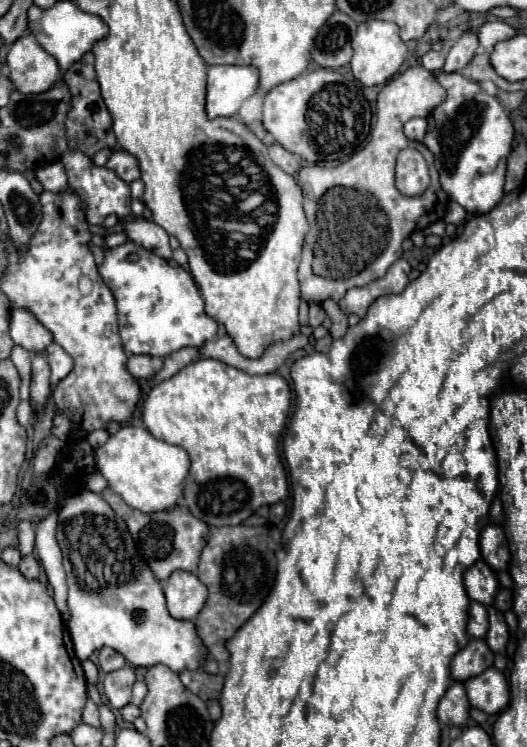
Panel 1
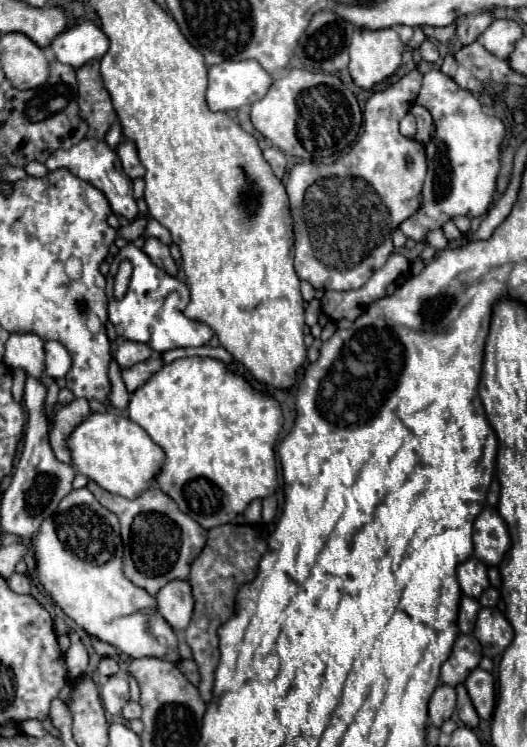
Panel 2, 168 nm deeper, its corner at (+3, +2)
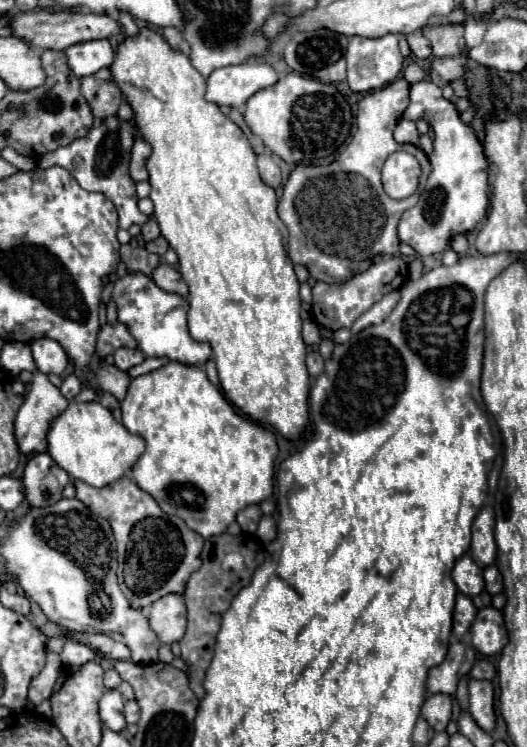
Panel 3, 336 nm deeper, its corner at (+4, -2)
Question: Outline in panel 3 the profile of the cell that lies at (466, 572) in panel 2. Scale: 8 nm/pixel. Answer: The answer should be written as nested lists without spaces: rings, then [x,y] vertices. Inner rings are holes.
[[[460,557],[452,569],[452,579],[458,587],[460,593],[464,595],[478,595],[484,589],[484,577],[482,577],[482,569],[468,557]]]

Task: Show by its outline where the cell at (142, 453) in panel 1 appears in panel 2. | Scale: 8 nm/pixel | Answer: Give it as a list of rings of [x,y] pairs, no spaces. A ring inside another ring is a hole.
[[[89,413],[71,435],[67,437],[67,447],[71,451],[71,465],[85,477],[93,479],[97,485],[109,493],[133,499],[151,485],[153,475],[161,469],[161,459],[165,453],[157,447],[143,427],[133,423],[129,417],[119,417],[115,413]]]

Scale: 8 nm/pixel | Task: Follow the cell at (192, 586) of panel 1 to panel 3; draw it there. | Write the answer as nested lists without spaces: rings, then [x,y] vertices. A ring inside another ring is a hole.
[[[164,595],[152,603],[148,619],[164,645],[180,641],[186,631],[186,605],[182,595]]]

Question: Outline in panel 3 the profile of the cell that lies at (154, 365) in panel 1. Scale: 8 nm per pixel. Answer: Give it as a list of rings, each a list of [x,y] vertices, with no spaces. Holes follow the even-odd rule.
[[[122,347],[114,353],[114,365],[122,371],[128,371],[130,367],[134,365],[140,365],[142,361],[146,359],[146,355],[140,351],[140,349],[128,349],[128,347]]]

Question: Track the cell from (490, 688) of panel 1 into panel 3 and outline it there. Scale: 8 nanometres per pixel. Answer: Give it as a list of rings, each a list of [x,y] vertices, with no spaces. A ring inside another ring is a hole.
[[[470,679],[468,687],[470,687],[470,715],[484,731],[492,731],[496,723],[492,683]]]

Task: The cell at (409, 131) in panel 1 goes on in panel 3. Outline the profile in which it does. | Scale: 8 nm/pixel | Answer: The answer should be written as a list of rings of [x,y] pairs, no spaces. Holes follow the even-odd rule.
[[[400,119],[400,123],[396,125],[394,129],[394,139],[398,143],[412,143],[412,145],[418,145],[418,131],[416,131],[416,123],[410,121],[410,119]]]

